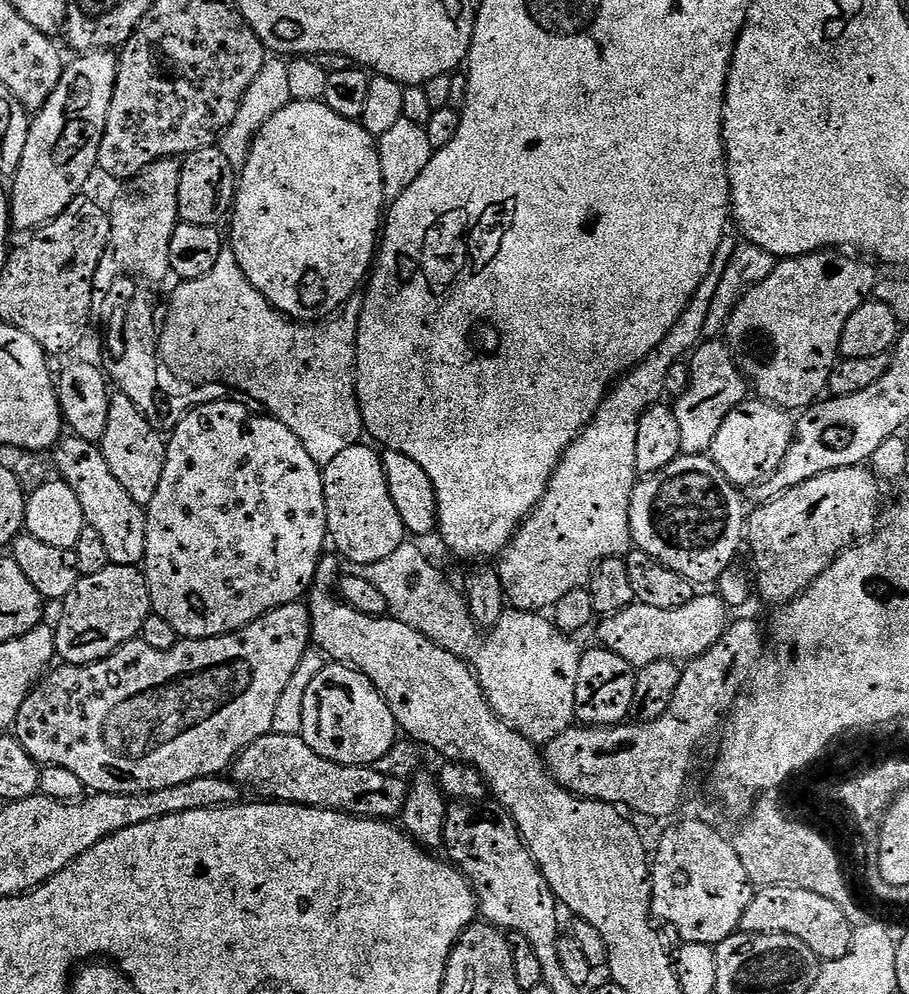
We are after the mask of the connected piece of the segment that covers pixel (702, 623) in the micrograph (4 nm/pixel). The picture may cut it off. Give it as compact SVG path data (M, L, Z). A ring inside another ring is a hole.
M716 594L693 595L692 599L677 608L659 608L633 602L601 619L604 621L600 624L599 643L633 666L643 666L655 660L687 662L702 655L724 632L724 612L726 605Z

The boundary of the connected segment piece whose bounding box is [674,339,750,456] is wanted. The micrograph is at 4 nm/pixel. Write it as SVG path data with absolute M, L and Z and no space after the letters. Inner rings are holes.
M705 339L691 353L692 373L688 376L688 389L677 398L674 411L680 431L680 452L686 456L702 456L711 449L718 426L749 395L750 388L737 368L727 343L719 339Z

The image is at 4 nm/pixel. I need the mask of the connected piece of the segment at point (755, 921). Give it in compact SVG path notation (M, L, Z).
M770 884L753 891L742 920L753 932L785 932L798 938L813 957L816 955L824 960L841 958L852 945L850 921L830 898L789 884Z

